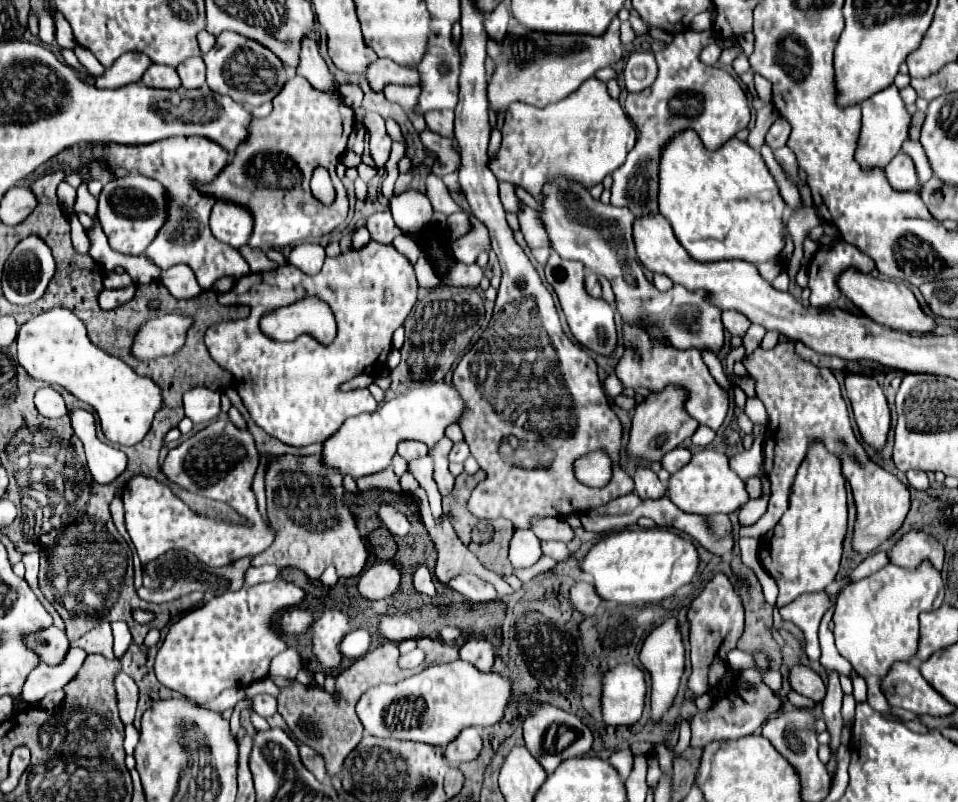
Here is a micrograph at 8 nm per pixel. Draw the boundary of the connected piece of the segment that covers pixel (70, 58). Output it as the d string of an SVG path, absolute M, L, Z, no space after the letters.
M60 49L60 53L62 54L62 56L64 57L65 62L72 66L72 68L74 68L75 70L77 70L78 72L89 76L89 73L86 71L86 69L80 64L80 62L78 61L77 57L75 56L74 52L72 50L68 50L68 49Z

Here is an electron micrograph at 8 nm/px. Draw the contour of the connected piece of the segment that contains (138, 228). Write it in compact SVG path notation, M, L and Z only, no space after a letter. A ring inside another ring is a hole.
M126 173L106 183L98 197L96 217L114 251L124 255L142 255L148 243L154 241L158 231L168 219L168 189L140 173Z

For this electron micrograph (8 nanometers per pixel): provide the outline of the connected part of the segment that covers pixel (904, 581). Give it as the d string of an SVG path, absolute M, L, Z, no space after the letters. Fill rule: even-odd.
M888 563L874 575L848 585L834 607L834 637L836 647L842 657L846 657L852 667L868 683L868 705L874 711L888 713L890 705L880 691L880 679L892 667L894 661L910 661L918 647L918 615L930 611L936 595L942 589L940 573L924 563L916 571L904 571L894 563Z

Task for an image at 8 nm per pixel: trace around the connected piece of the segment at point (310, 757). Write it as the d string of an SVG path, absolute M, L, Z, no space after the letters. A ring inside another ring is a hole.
M298 745L298 751L300 751L300 759L302 759L304 767L308 771L312 771L318 781L324 781L326 779L326 771L324 771L324 761L320 759L320 755L316 755L310 747L304 747L304 745Z

